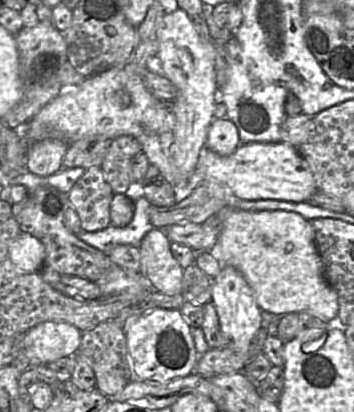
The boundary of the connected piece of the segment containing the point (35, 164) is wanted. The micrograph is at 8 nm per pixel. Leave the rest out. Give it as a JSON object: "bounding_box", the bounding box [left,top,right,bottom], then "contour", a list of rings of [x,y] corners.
{"bounding_box":[26,139,69,176],"contour":[[[44,139],[28,146],[26,170],[38,176],[50,176],[62,169],[69,144],[61,139]]]}

